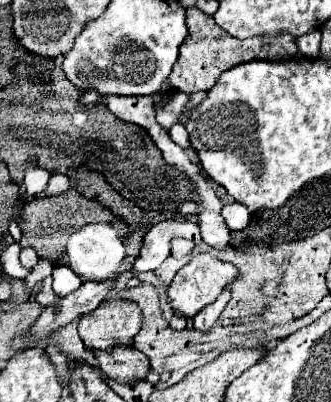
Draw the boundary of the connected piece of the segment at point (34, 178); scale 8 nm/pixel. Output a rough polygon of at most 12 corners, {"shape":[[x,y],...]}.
{"shape":[[29,162],[25,170],[25,194],[43,192],[51,172]]}

